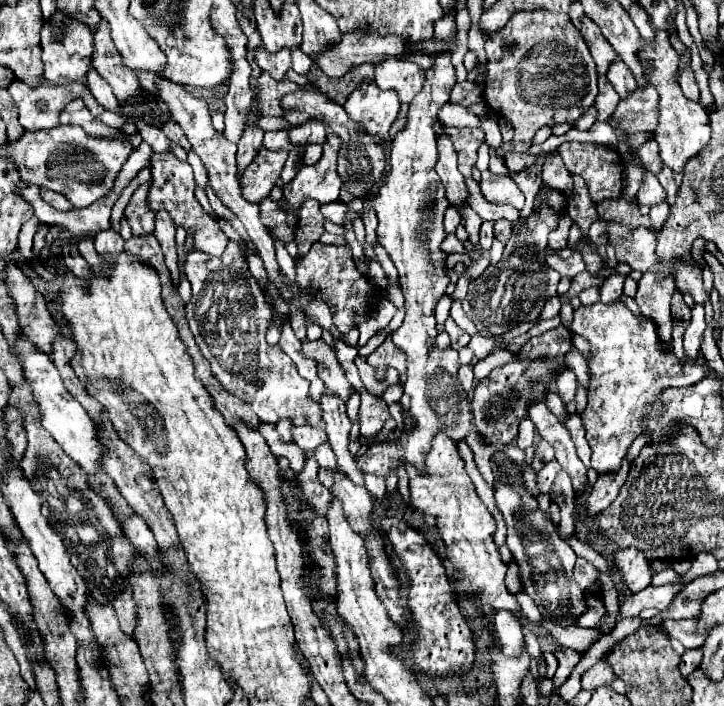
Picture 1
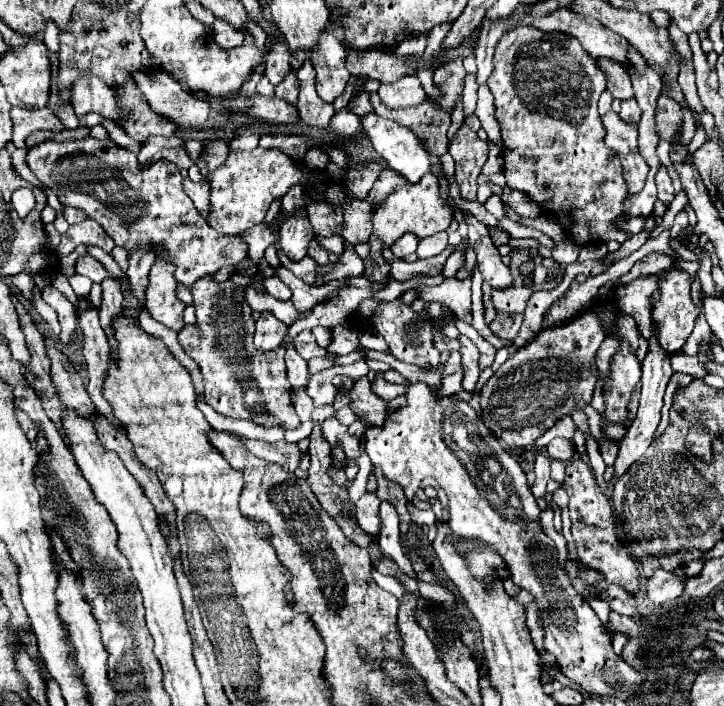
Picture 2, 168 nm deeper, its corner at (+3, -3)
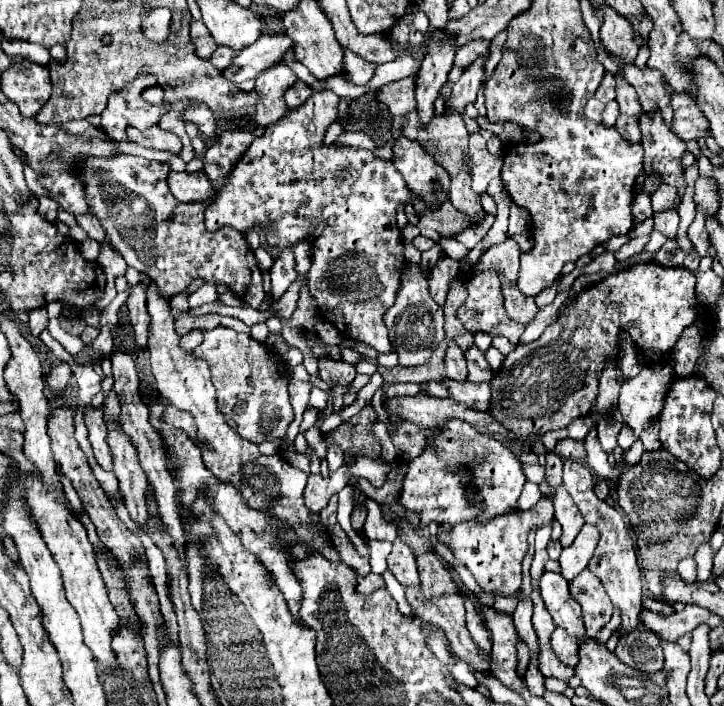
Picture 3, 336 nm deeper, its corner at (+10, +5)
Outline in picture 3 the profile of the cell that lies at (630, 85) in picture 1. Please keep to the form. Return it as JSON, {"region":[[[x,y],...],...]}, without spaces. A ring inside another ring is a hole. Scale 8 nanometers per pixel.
{"region":[[[620,114],[618,124],[616,124],[616,130],[622,134],[622,138],[626,142],[640,144],[640,126],[638,126],[638,120],[632,120],[632,118]]]}

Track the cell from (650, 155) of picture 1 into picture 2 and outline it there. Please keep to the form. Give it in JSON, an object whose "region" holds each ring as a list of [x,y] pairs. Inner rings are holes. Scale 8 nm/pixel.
{"region":[[[661,166],[655,174],[655,184],[657,184],[657,190],[659,190],[659,200],[663,204],[669,204],[675,196],[673,196],[673,184],[671,184],[671,178],[669,178],[669,172],[665,166]]]}

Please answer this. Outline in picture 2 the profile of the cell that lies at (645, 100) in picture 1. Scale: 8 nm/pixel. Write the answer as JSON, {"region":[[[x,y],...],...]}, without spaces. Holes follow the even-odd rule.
{"region":[[[659,96],[657,114],[655,114],[655,126],[657,126],[659,138],[671,142],[671,132],[675,132],[675,124],[681,124],[681,122],[683,122],[683,116],[681,116],[679,104],[667,96]]]}

